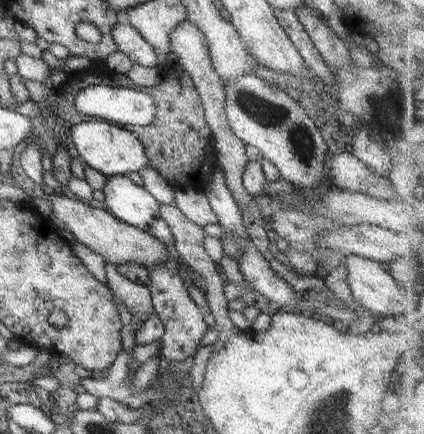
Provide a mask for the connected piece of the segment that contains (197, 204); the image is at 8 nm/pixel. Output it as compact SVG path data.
M175 188L175 206L181 210L181 213L185 214L187 219L193 221L193 223L201 226L205 225L217 225L217 214L213 212L209 199L206 197L203 191L188 192L186 190L179 190Z

